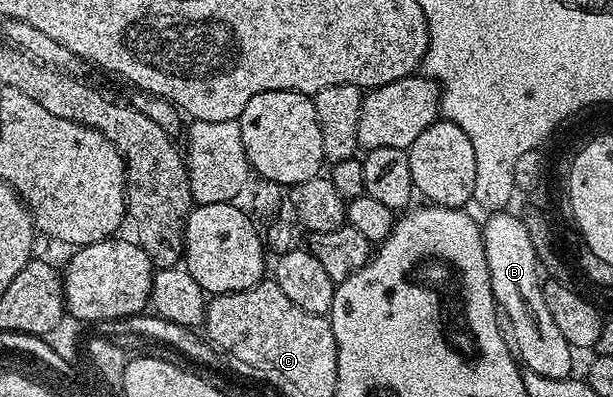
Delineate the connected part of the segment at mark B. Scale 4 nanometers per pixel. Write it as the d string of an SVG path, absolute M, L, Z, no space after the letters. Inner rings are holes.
M495 211L492 212L488 217L490 217L487 221L484 220L482 231L483 231L483 242L485 243L485 253L486 253L486 262L489 264L489 271L490 271L490 285L493 287L493 293L495 297L496 304L500 309L500 312L503 314L505 313L507 317L504 315L505 323L507 323L508 332L509 332L509 339L514 347L516 356L518 360L522 363L522 366L528 371L533 372L535 374L543 375L546 378L565 378L570 376L570 369L571 369L571 353L570 349L571 346L569 345L568 341L565 339L564 335L562 335L561 331L558 330L557 325L553 320L553 315L550 314L549 309L546 306L545 302L545 295L543 293L543 277L541 274L541 262L536 255L536 249L533 247L532 240L529 239L528 229L524 227L524 223L520 216L515 216L510 214L509 211Z

